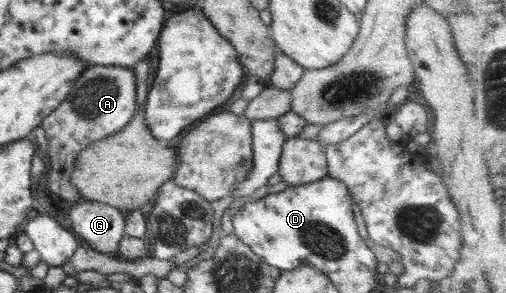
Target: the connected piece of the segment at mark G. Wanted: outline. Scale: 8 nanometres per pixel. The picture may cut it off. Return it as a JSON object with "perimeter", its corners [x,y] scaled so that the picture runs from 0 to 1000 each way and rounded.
{"perimeter":[[[170,683],[134,717],[142,785],[186,857],[231,874],[247,795],[247,737],[237,710]]]}

